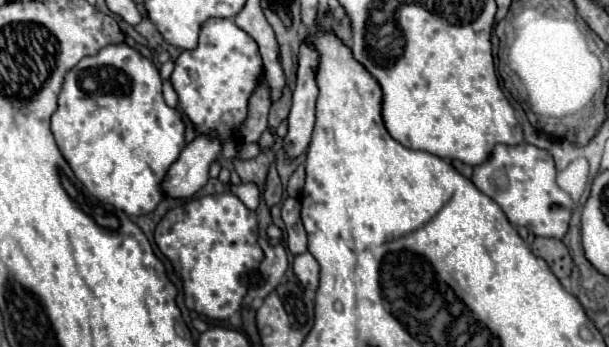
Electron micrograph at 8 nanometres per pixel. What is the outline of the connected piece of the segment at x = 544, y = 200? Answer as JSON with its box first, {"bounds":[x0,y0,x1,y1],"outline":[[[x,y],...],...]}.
{"bounds":[471,145,573,239],"outline":[[[497,145],[489,161],[475,167],[471,181],[507,215],[513,225],[527,227],[533,235],[563,239],[569,229],[573,199],[555,183],[555,163],[549,151],[535,145]]]}

